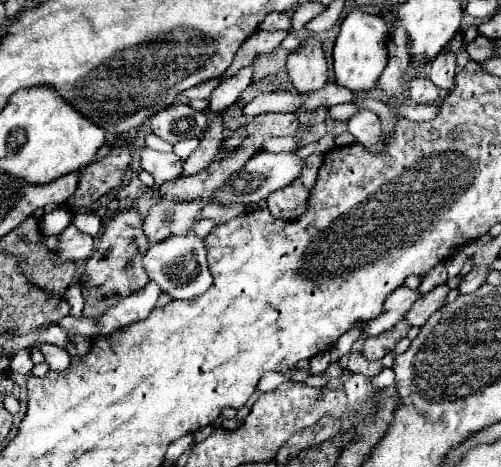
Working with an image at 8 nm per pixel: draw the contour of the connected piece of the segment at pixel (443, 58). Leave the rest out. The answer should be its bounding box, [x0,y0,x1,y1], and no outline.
[429,51,455,91]

